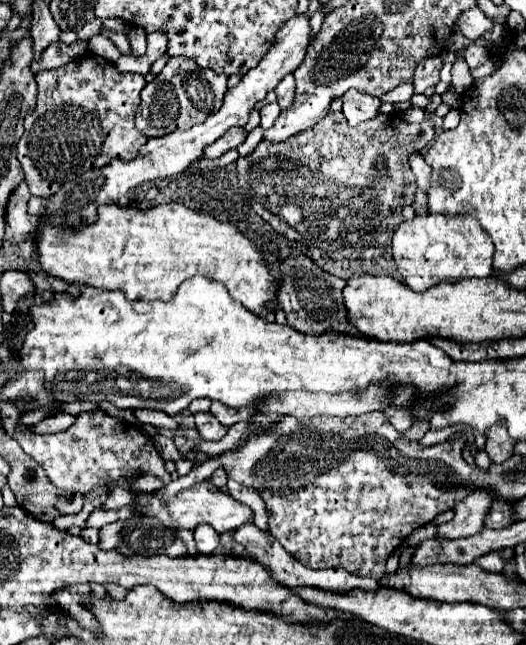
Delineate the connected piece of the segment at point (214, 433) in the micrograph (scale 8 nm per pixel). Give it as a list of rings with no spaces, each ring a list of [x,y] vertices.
[[[195,413],[195,425],[205,441],[219,441],[227,433],[227,427],[221,425],[211,413]]]

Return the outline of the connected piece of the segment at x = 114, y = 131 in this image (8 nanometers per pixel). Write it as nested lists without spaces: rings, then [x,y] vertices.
[[[87,55],[83,59],[67,63],[67,67],[45,69],[35,75],[39,85],[37,107],[25,119],[25,133],[17,145],[17,159],[25,171],[25,181],[29,185],[31,195],[35,197],[51,197],[57,193],[65,181],[71,181],[83,175],[89,169],[105,167],[111,159],[135,159],[147,137],[141,135],[135,127],[135,113],[139,107],[139,93],[147,85],[141,75],[123,75],[115,71],[111,61]]]

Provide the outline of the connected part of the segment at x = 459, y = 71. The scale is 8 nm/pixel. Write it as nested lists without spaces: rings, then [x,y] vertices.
[[[463,55],[457,57],[457,61],[455,61],[453,69],[451,69],[451,75],[453,75],[453,79],[451,79],[451,89],[453,89],[457,95],[461,95],[463,91],[467,91],[467,89],[471,87],[471,83],[473,83],[473,77],[471,77],[471,73],[469,73],[469,67],[467,67]]]

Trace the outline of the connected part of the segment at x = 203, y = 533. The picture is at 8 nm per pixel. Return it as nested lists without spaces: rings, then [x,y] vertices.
[[[199,525],[199,527],[195,527],[193,535],[195,535],[195,543],[197,543],[199,553],[213,553],[219,545],[219,535],[213,527]]]

